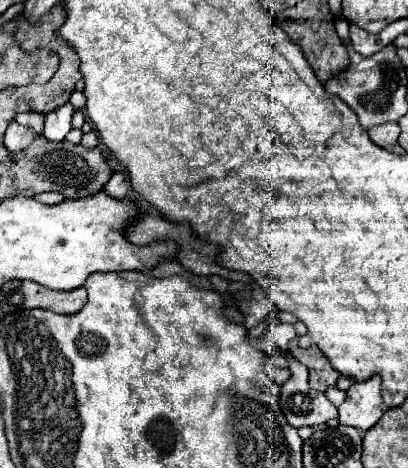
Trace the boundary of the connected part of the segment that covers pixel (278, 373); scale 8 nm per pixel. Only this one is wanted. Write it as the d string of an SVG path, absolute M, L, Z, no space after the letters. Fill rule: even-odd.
M266 356L266 364L268 364L268 374L278 382L278 386L282 386L290 378L290 372L286 368L278 368L268 356Z

